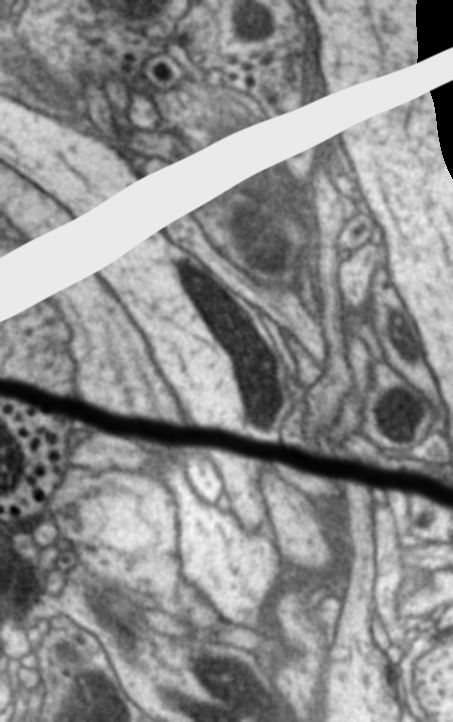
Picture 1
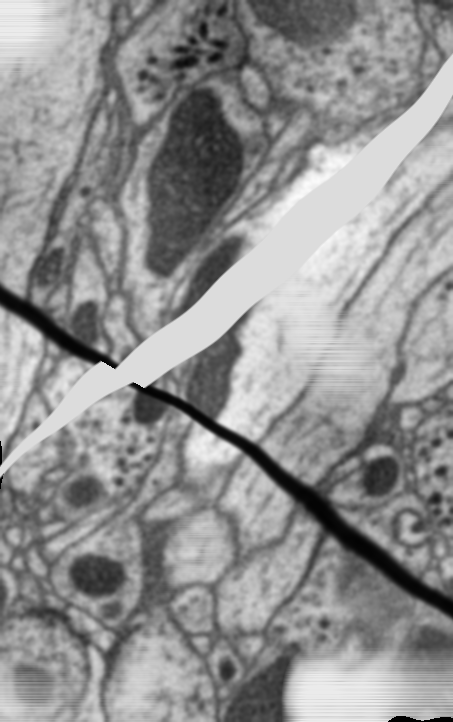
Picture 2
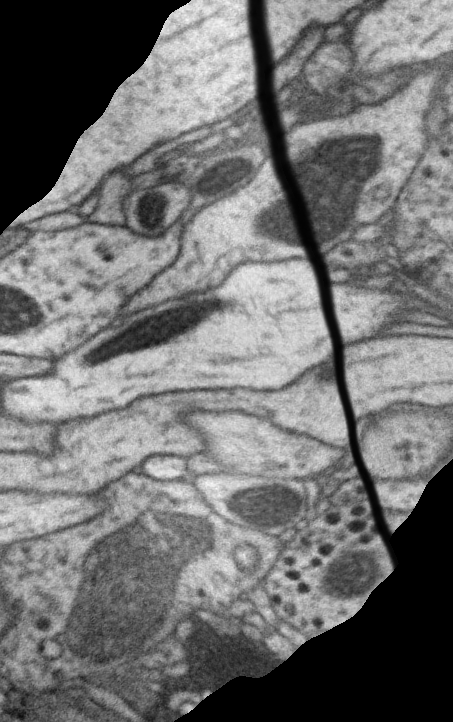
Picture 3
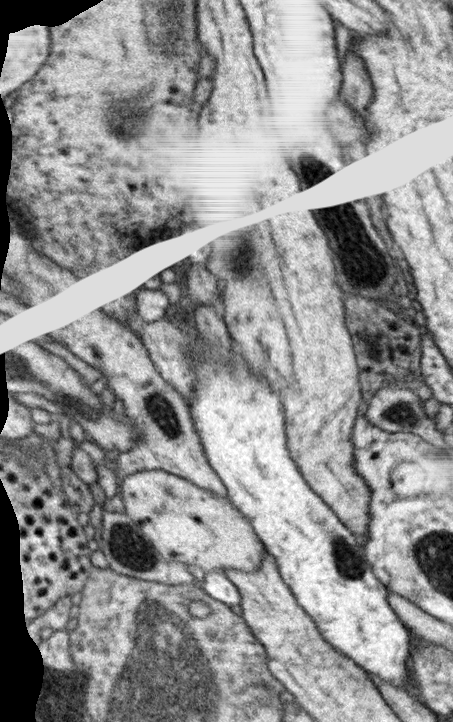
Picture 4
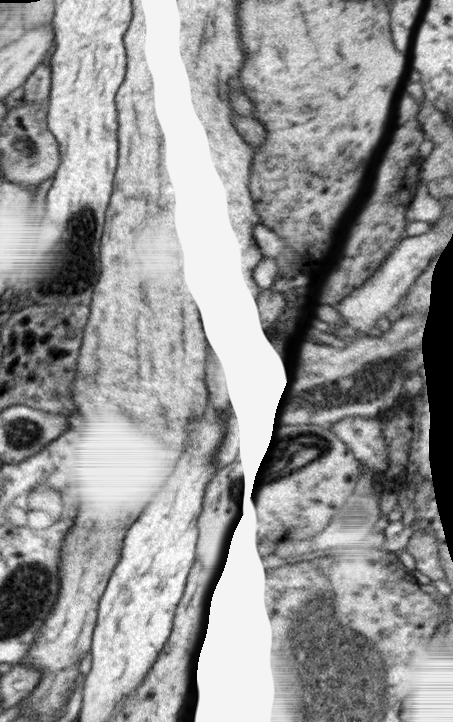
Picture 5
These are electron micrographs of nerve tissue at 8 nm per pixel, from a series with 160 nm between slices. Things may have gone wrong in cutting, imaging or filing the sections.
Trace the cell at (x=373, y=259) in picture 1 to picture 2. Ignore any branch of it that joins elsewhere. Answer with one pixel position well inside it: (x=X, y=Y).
(x=90, y=293)

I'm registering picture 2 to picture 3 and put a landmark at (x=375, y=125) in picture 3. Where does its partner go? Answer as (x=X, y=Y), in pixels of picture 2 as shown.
(x=194, y=77)

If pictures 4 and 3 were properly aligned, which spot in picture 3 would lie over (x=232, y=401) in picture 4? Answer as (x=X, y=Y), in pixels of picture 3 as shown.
(x=285, y=319)

